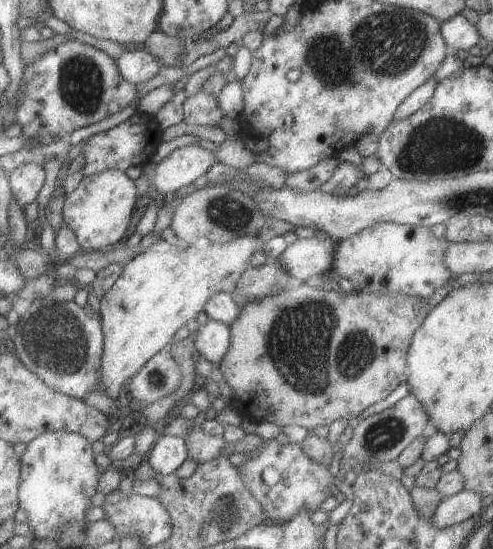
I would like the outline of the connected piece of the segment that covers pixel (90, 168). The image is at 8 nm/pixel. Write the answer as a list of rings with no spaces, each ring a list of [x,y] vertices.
[[[136,111],[134,115],[118,126],[89,137],[81,149],[86,161],[81,170],[82,175],[83,177],[92,176],[111,168],[127,171],[129,167],[143,167],[151,162],[151,157],[162,141],[164,141],[164,130],[155,116]]]

